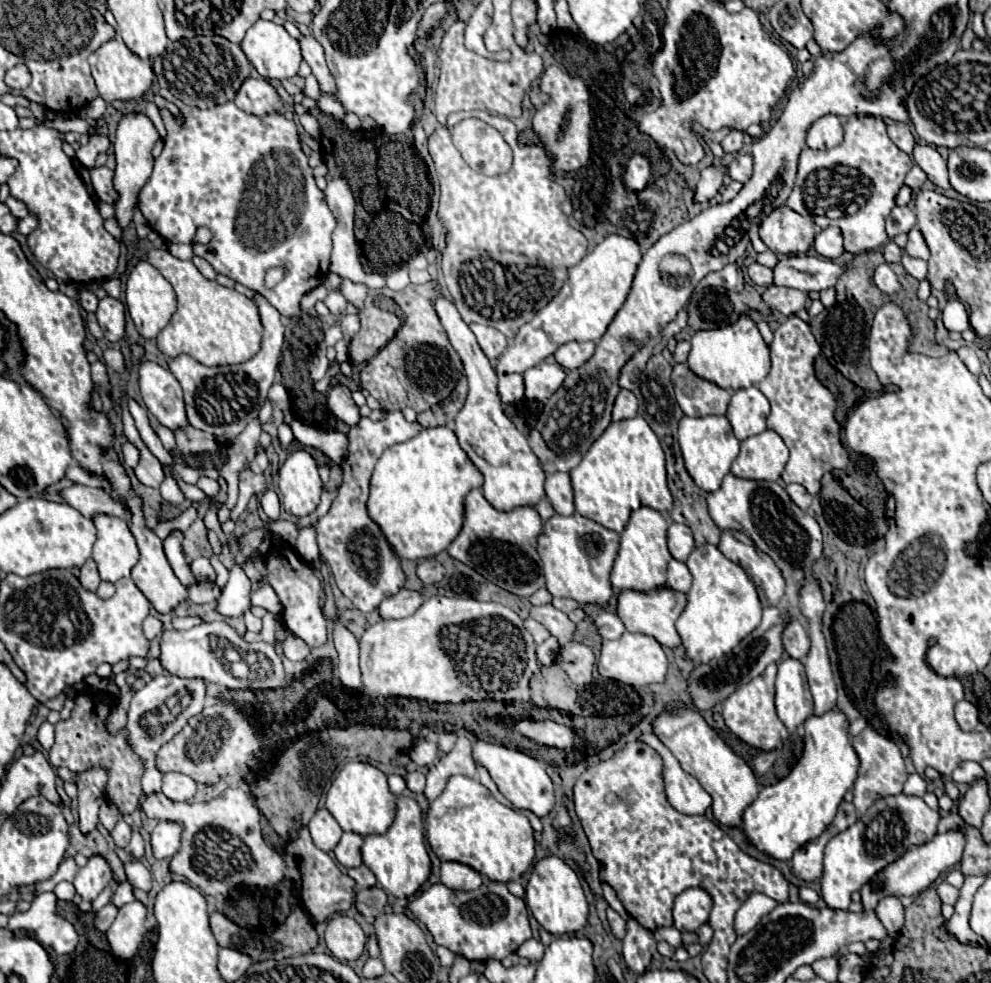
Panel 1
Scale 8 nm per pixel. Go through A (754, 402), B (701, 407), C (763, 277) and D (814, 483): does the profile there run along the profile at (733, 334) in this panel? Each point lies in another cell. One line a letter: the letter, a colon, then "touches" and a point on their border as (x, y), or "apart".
A: touches (744, 388)
B: touches (706, 380)
C: apart
D: touches (769, 366)

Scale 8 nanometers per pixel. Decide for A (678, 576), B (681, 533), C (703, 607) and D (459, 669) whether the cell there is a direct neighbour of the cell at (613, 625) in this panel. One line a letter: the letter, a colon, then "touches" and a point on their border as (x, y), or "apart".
A: apart
B: apart
C: apart
D: apart

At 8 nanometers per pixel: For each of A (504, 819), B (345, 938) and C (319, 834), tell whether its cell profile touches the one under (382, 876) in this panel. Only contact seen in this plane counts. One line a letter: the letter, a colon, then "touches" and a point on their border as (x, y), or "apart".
A: touches (424, 831)
B: apart
C: apart

